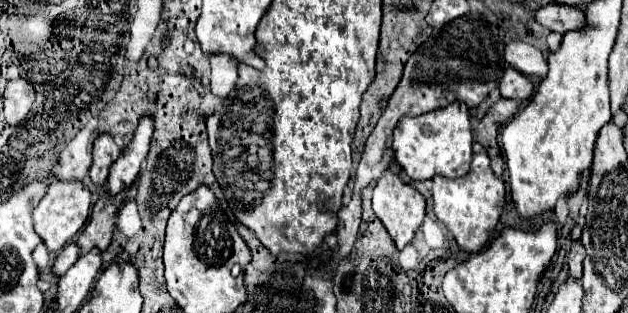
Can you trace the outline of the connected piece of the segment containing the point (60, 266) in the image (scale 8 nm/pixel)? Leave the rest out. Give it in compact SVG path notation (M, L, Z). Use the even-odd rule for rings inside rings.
M70 243L70 245L66 245L66 249L62 249L60 253L58 253L58 257L56 257L56 263L54 263L54 273L56 275L64 275L76 261L78 261L78 257L80 257L80 249L78 249L78 243Z

